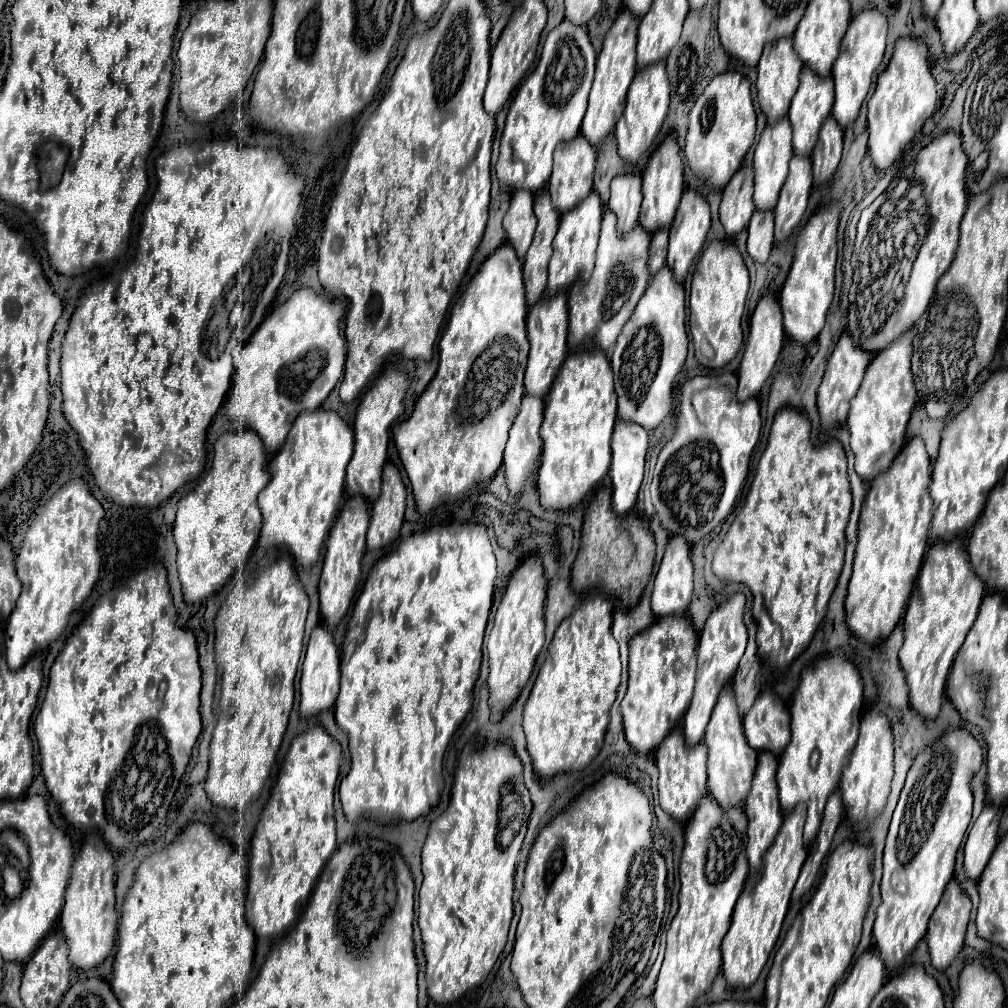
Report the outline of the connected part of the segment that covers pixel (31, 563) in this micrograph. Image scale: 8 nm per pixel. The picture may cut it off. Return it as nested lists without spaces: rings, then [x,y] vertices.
[[[71,478],[43,506],[31,522],[17,554],[17,576],[23,584],[21,596],[5,630],[9,670],[21,668],[25,660],[43,652],[65,630],[73,610],[89,596],[99,578],[101,556],[97,548],[103,506],[93,498],[83,478]]]

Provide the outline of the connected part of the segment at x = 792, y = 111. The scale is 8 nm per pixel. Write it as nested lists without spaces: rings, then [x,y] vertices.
[[[809,68],[801,70],[799,88],[787,112],[793,126],[793,150],[801,156],[811,156],[813,144],[821,128],[821,120],[831,114],[833,78],[819,78]]]

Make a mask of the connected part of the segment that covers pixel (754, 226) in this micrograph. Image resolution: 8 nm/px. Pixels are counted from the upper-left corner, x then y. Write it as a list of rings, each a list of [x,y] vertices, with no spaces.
[[[755,210],[747,230],[749,230],[749,238],[747,238],[749,256],[755,262],[767,262],[769,252],[773,248],[773,212]]]

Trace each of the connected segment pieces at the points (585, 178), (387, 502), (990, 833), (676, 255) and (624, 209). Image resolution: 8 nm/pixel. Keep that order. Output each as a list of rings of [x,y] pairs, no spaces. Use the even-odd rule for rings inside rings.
[[[579,134],[569,142],[561,142],[553,154],[553,174],[549,178],[549,192],[553,196],[553,206],[557,212],[565,214],[573,204],[579,204],[593,188],[593,170],[595,170],[595,148]]]
[[[389,462],[383,468],[381,496],[373,504],[367,530],[367,550],[377,550],[391,544],[401,530],[405,514],[405,486],[399,470]]]
[[[985,804],[983,812],[971,826],[965,842],[965,874],[971,880],[977,880],[987,866],[995,846],[997,846],[997,824],[999,824],[999,808],[993,804]]]
[[[685,188],[675,220],[669,230],[669,252],[667,266],[671,268],[677,282],[683,282],[691,264],[705,244],[705,236],[711,226],[709,204],[701,194]]]
[[[619,174],[611,182],[611,198],[607,208],[617,216],[619,232],[629,232],[639,218],[641,206],[641,176]]]

